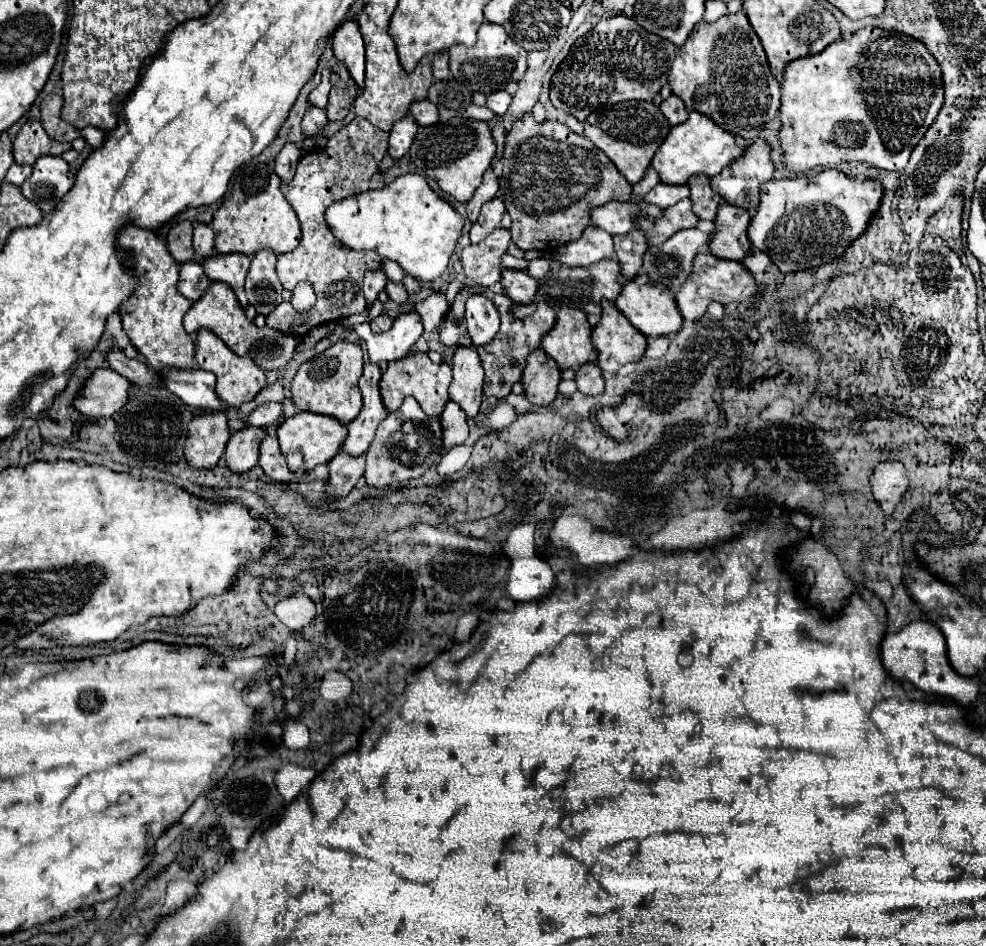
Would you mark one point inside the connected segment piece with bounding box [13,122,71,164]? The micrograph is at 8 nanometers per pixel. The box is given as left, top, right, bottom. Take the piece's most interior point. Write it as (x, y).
(31, 142)

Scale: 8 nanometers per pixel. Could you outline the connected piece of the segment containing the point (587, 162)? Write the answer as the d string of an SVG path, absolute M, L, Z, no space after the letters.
M527 112L521 120L511 126L505 134L505 150L499 168L499 190L503 196L503 204L513 220L511 224L511 240L521 250L539 250L551 252L559 244L577 240L583 234L583 226L589 224L589 210L595 206L603 206L611 200L629 200L631 184L619 174L615 164L591 144L585 136L571 132L557 120L541 120L537 122L531 112Z

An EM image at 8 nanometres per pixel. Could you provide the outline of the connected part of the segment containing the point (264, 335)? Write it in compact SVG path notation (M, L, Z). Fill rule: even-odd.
M211 282L207 292L203 294L203 298L199 298L199 302L195 302L189 308L189 312L185 314L185 330L191 336L201 328L217 334L235 354L245 356L249 352L251 358L255 360L255 364L261 366L263 370L281 370L293 358L295 348L299 344L299 338L295 338L291 334L285 334L285 332L279 332L273 328L257 328L245 316L245 310L239 306L233 290L223 282Z

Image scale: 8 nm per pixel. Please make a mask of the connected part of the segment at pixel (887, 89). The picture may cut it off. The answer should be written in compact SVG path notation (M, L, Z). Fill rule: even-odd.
M875 26L861 28L849 40L839 38L823 52L787 64L781 78L781 130L777 132L783 164L795 174L851 160L901 172L941 106L941 66L921 42ZM877 40L879 84L863 88L857 68L865 50ZM883 70L889 70L889 74L881 76Z

